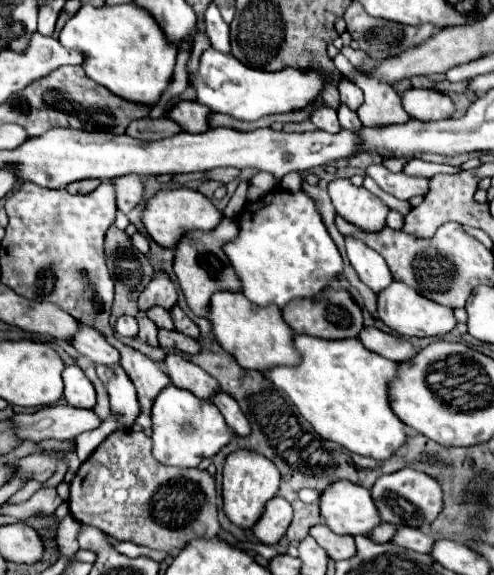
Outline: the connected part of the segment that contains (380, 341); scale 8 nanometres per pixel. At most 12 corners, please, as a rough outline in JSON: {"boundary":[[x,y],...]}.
{"boundary":[[378,328],[358,338],[366,348],[394,362],[408,362],[418,352],[408,340]]}

